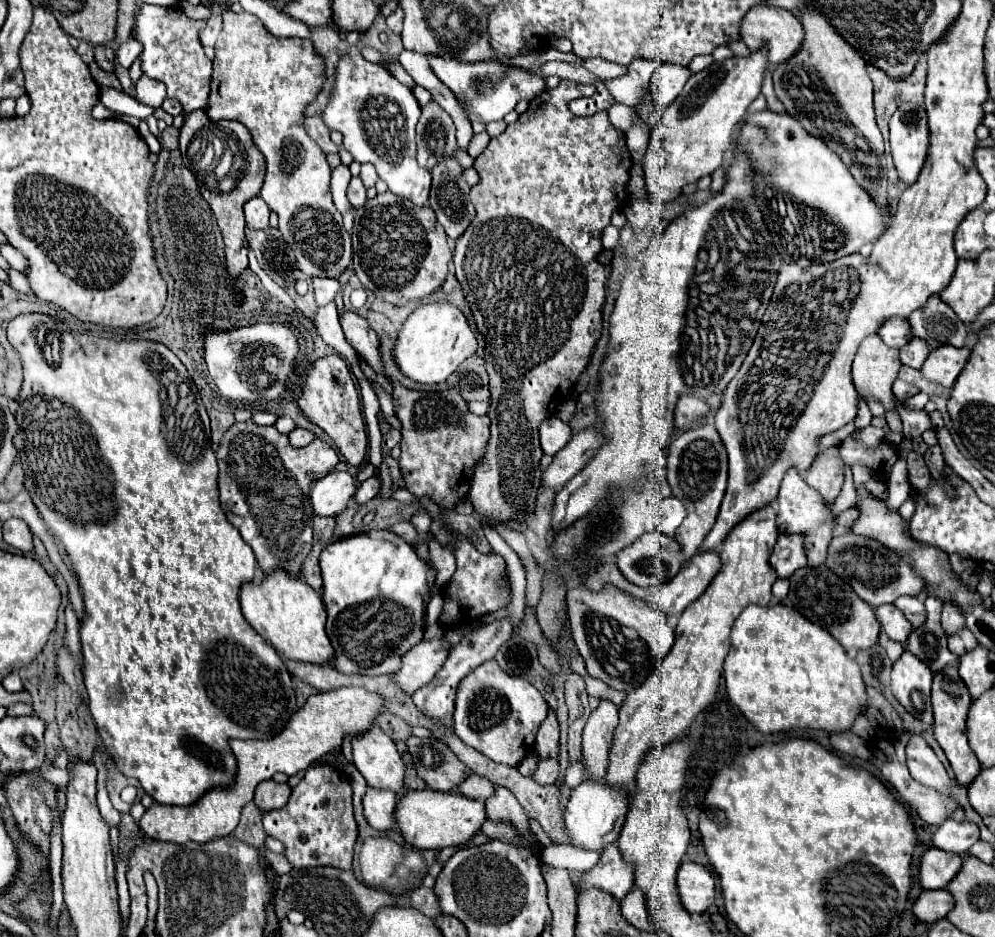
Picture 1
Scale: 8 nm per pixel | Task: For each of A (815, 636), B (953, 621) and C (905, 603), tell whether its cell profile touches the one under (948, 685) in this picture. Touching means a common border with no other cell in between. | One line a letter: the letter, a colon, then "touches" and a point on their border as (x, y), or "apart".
A: apart
B: apart
C: apart

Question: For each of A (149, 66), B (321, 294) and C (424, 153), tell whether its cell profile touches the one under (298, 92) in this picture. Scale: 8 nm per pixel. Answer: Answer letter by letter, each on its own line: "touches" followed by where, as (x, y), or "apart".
A: touches (210, 85)
B: touches (324, 277)
C: apart

